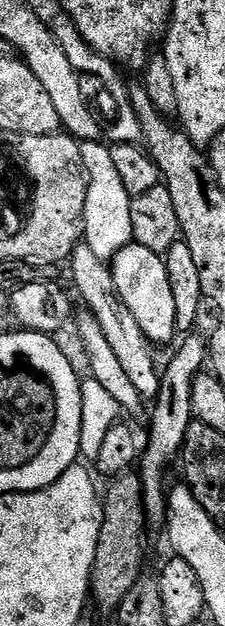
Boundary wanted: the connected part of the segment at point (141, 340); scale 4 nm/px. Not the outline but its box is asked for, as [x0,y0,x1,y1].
[68,242,160,400]

